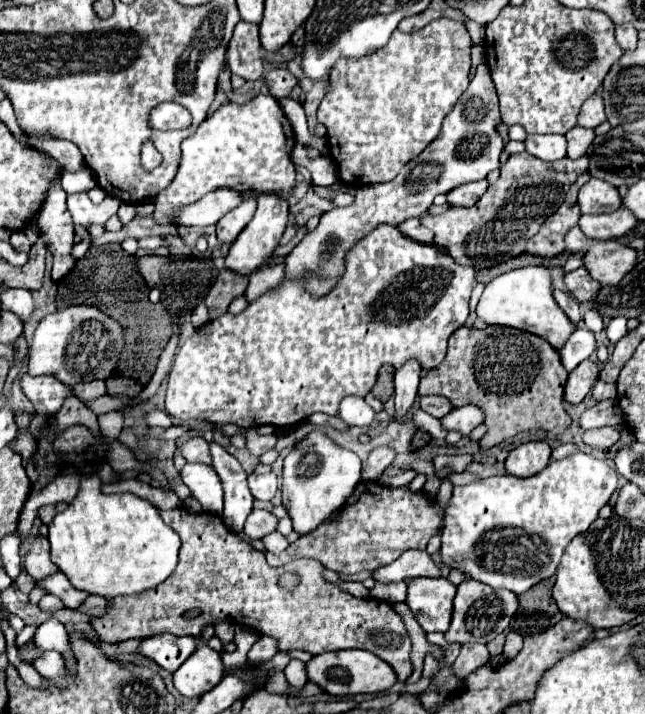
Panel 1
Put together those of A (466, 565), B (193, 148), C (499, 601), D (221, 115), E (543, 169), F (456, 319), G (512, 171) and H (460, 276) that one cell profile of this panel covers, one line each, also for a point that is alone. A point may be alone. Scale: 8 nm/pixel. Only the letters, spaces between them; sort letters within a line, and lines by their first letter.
A
B D
C
E G
F H

